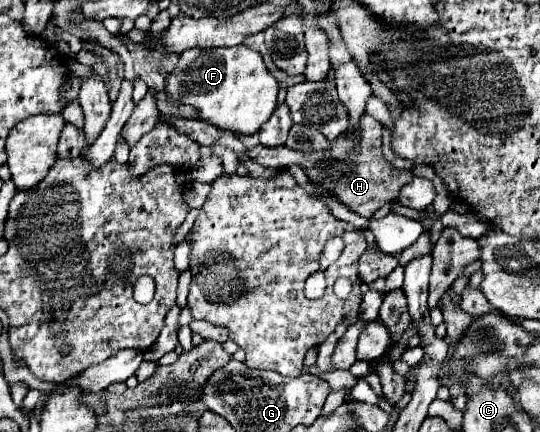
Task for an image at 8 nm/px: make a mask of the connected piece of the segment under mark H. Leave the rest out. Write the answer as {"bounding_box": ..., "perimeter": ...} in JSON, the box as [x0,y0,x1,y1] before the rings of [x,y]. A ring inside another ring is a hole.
{"bounding_box":[248,115,414,217],"perimeter":[[[366,115],[362,119],[362,127],[354,135],[342,135],[332,143],[332,149],[314,153],[314,157],[304,157],[302,153],[296,153],[294,149],[280,147],[280,149],[264,149],[264,145],[256,145],[248,151],[248,157],[264,167],[270,169],[282,169],[286,165],[300,165],[304,173],[314,181],[328,189],[332,189],[354,213],[372,217],[384,203],[396,201],[400,189],[414,177],[410,171],[392,167],[382,157],[382,123],[374,117]],[[354,135],[360,139],[358,149],[354,149]],[[316,155],[320,161],[316,161]]]}

